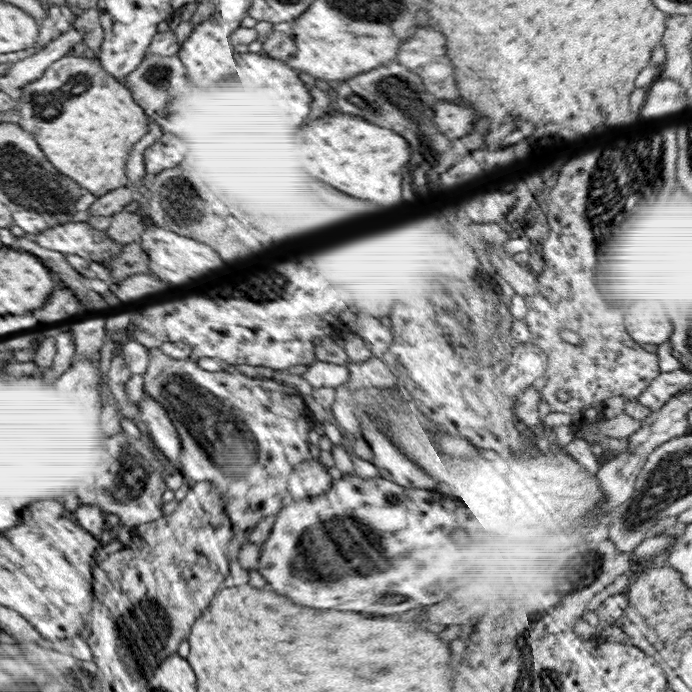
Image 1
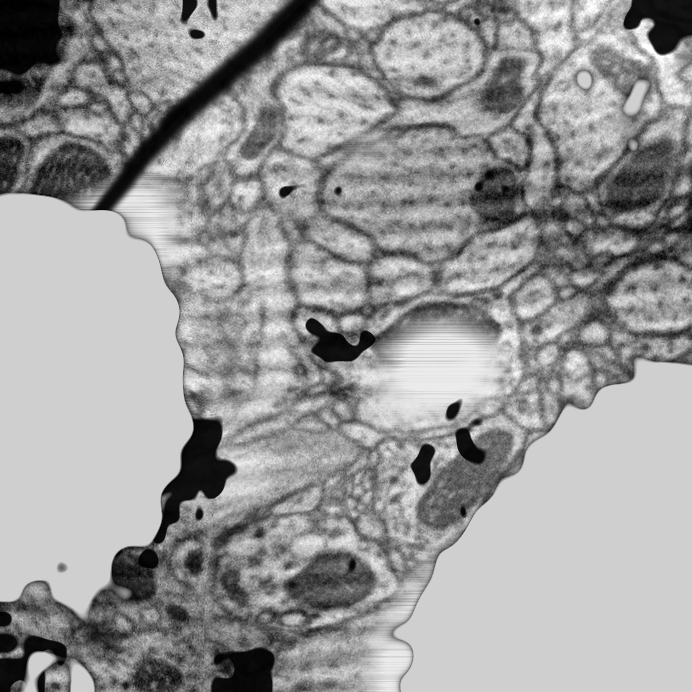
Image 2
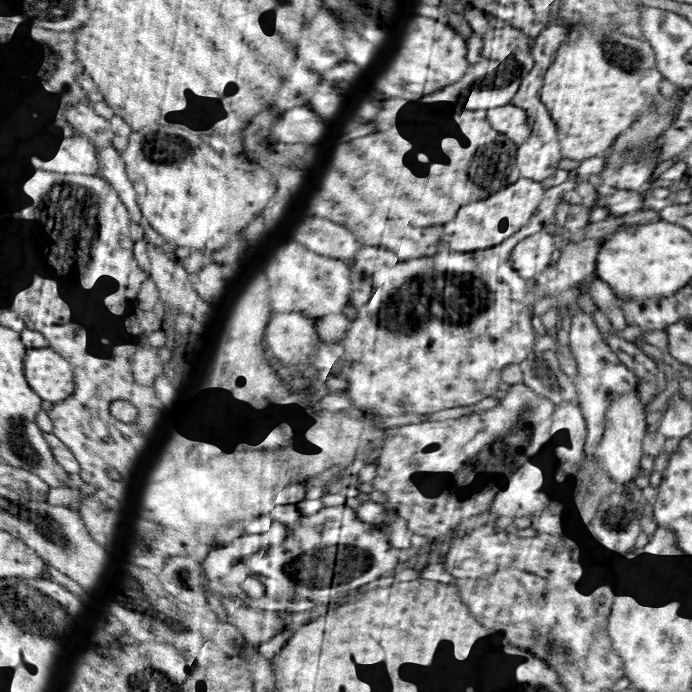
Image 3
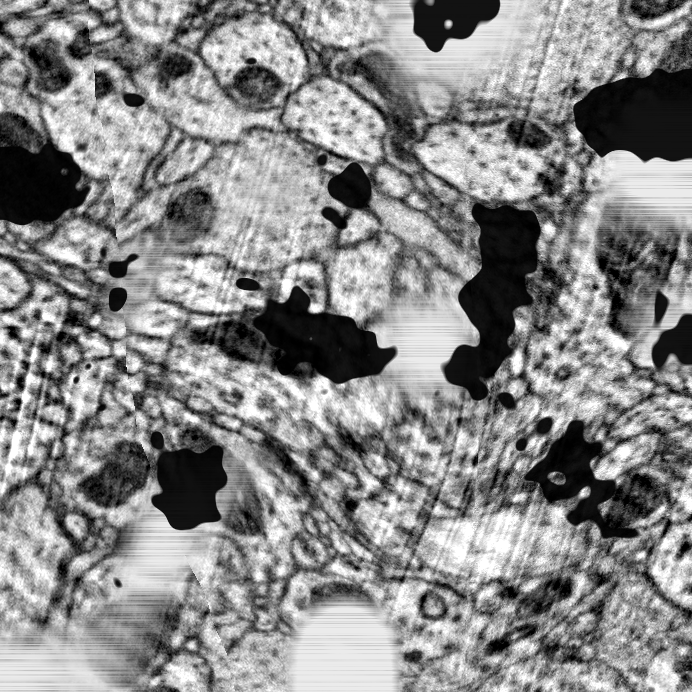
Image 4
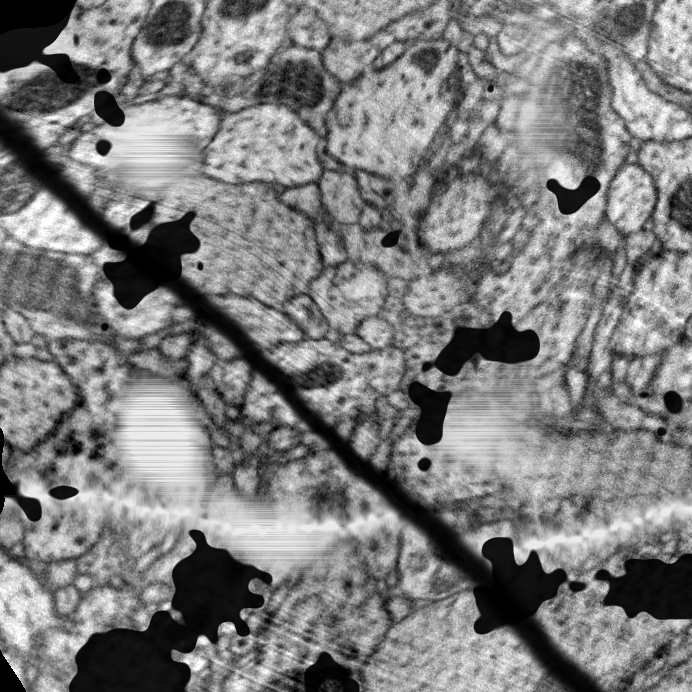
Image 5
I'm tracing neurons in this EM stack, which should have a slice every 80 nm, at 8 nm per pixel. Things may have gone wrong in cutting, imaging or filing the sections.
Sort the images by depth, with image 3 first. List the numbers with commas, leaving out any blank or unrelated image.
3, 2, 1, 4, 5

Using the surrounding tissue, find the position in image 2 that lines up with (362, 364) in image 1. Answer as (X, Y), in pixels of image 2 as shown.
(321, 418)

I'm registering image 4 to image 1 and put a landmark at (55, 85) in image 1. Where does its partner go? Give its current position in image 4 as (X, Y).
(61, 46)

